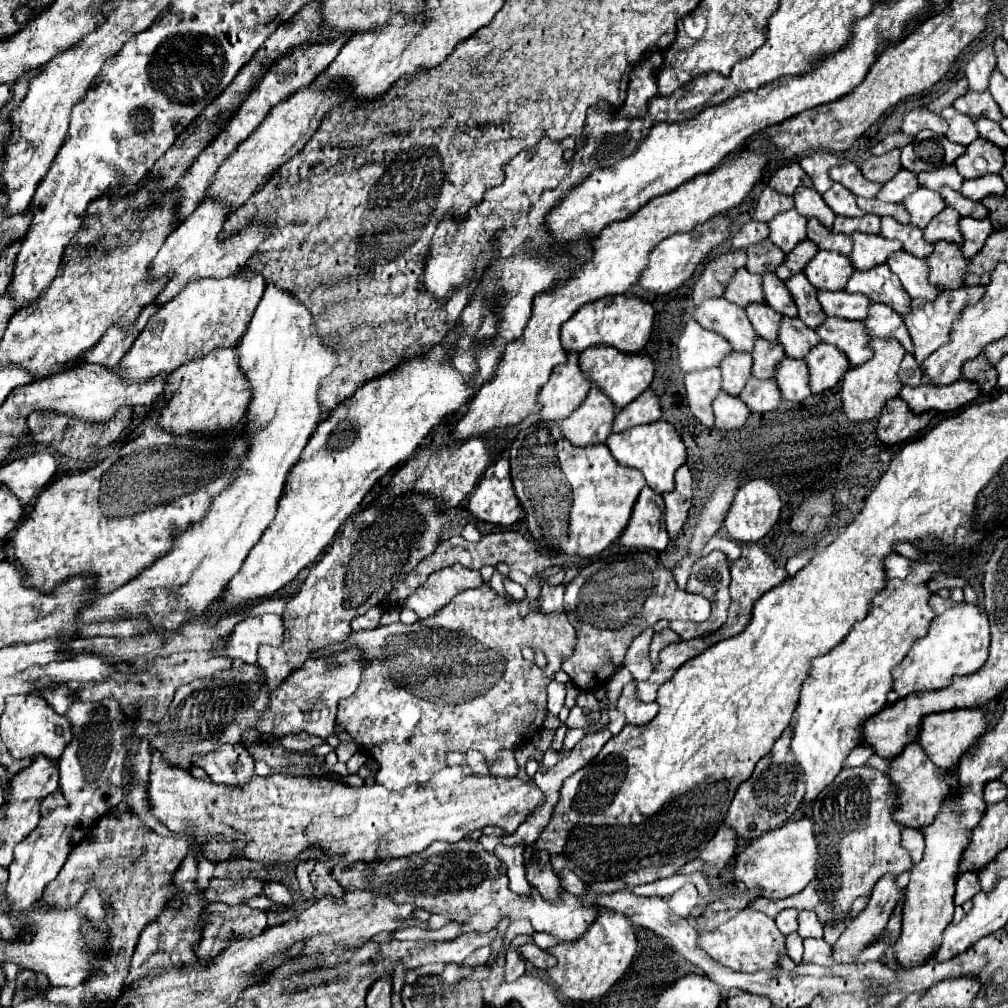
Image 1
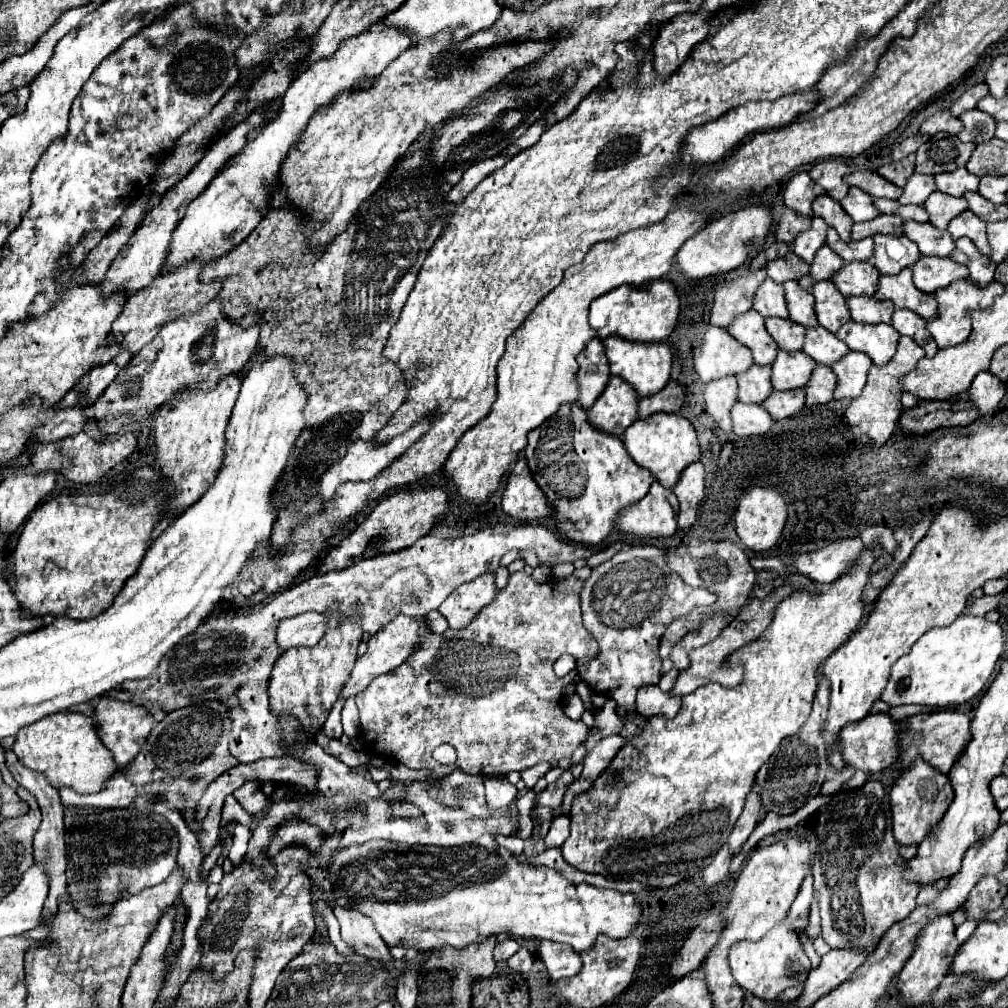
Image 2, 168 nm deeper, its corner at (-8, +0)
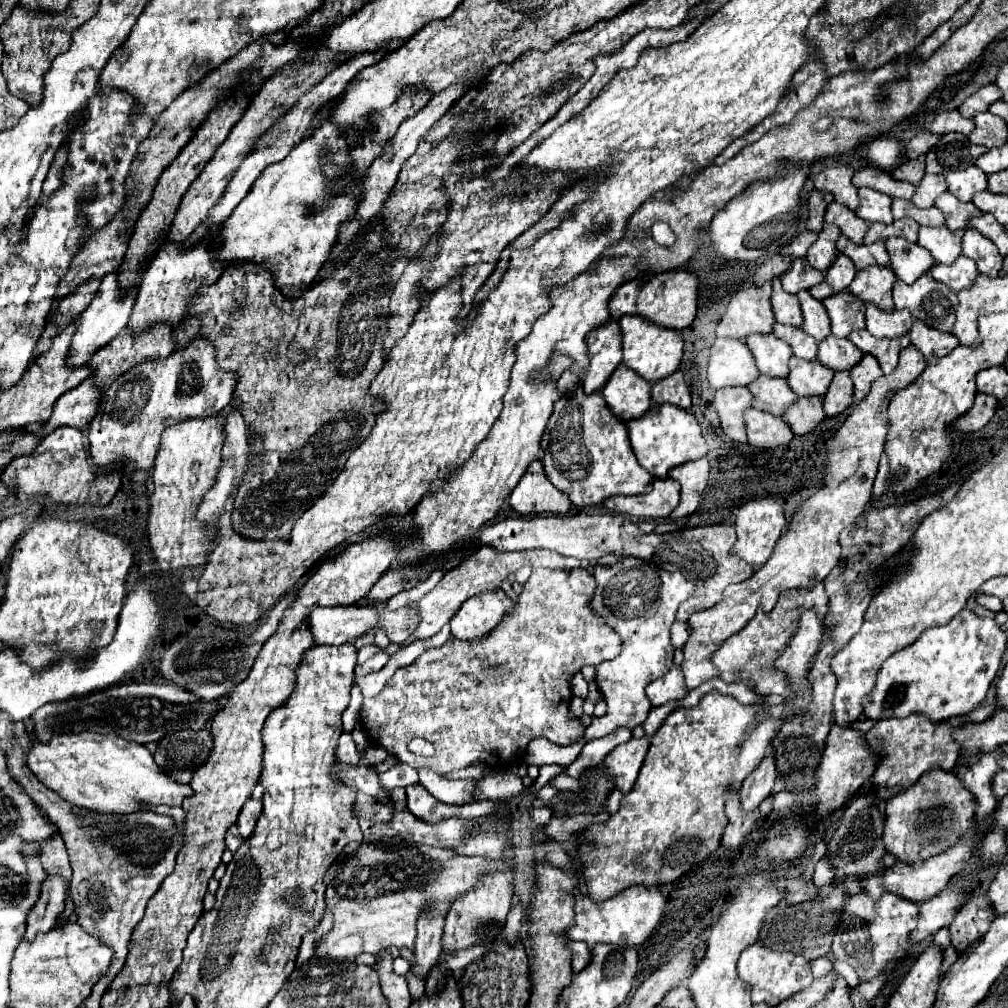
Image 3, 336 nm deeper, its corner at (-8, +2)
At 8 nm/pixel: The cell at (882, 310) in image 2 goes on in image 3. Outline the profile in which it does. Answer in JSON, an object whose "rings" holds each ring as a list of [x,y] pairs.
{"rings":[[[866,303],[866,329],[876,337],[896,339],[900,335],[908,333],[908,327],[912,327],[912,315],[908,309],[896,309],[892,313],[884,313],[882,309],[874,307],[872,303]]]}

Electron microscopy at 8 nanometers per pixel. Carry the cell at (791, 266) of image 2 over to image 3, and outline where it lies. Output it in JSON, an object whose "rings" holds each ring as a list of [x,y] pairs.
{"rings":[[[798,259],[798,261],[794,261],[792,269],[790,269],[786,275],[782,275],[782,287],[784,287],[788,293],[796,295],[798,291],[810,289],[810,287],[814,287],[816,283],[820,283],[822,277],[824,277],[824,273],[812,269],[812,267],[806,263],[806,259]]]}

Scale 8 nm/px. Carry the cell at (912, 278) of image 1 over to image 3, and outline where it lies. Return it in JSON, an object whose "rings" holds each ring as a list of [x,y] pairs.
{"rings":[[[960,255],[952,265],[936,263],[936,265],[930,269],[930,275],[932,275],[936,281],[948,285],[954,293],[958,293],[958,291],[962,291],[962,289],[972,287],[972,283],[976,281],[978,269],[976,269],[974,259]]]}

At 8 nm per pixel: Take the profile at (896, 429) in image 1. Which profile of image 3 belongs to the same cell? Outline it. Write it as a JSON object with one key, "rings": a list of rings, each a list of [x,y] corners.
{"rings":[[[978,393],[976,401],[974,401],[974,407],[966,415],[956,419],[952,429],[954,431],[978,431],[980,427],[984,427],[992,419],[992,415],[996,411],[996,405],[998,405],[998,399],[994,395]]]}

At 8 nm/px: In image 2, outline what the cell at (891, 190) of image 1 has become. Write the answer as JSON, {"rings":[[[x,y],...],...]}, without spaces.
{"rings":[[[914,173],[906,185],[902,187],[902,195],[898,201],[916,201],[912,205],[924,205],[924,201],[928,199],[928,195],[936,191],[936,185],[934,185],[934,177],[928,177],[928,175],[920,175],[920,173]]]}

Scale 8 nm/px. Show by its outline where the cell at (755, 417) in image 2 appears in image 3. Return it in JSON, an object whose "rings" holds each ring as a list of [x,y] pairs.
{"rings":[[[748,409],[746,415],[746,431],[748,431],[748,443],[760,449],[772,449],[780,445],[788,445],[794,437],[788,423],[784,423],[782,417],[768,415],[764,411]]]}

